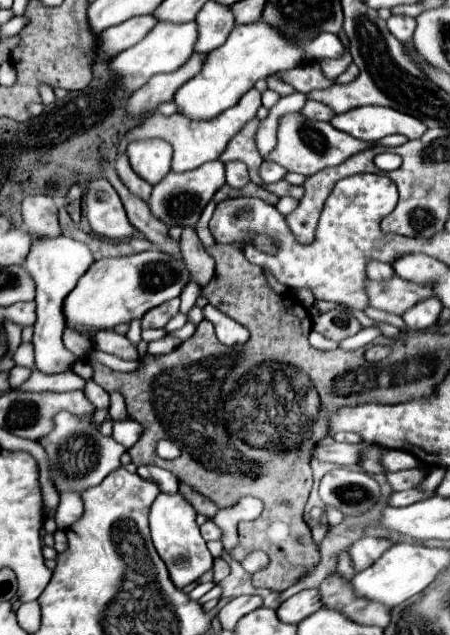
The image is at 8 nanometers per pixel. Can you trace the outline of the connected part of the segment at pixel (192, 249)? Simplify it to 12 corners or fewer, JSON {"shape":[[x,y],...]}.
{"shape":[[193,227],[183,229],[179,247],[193,281],[205,287],[215,261]]}

